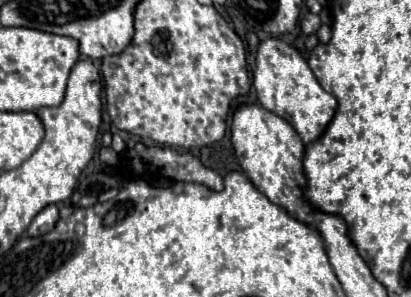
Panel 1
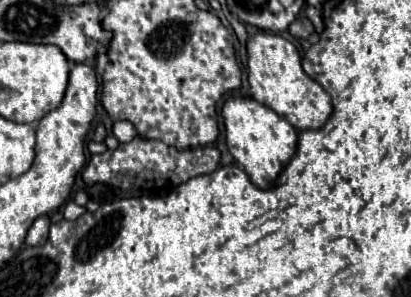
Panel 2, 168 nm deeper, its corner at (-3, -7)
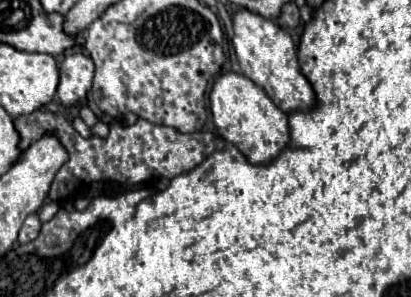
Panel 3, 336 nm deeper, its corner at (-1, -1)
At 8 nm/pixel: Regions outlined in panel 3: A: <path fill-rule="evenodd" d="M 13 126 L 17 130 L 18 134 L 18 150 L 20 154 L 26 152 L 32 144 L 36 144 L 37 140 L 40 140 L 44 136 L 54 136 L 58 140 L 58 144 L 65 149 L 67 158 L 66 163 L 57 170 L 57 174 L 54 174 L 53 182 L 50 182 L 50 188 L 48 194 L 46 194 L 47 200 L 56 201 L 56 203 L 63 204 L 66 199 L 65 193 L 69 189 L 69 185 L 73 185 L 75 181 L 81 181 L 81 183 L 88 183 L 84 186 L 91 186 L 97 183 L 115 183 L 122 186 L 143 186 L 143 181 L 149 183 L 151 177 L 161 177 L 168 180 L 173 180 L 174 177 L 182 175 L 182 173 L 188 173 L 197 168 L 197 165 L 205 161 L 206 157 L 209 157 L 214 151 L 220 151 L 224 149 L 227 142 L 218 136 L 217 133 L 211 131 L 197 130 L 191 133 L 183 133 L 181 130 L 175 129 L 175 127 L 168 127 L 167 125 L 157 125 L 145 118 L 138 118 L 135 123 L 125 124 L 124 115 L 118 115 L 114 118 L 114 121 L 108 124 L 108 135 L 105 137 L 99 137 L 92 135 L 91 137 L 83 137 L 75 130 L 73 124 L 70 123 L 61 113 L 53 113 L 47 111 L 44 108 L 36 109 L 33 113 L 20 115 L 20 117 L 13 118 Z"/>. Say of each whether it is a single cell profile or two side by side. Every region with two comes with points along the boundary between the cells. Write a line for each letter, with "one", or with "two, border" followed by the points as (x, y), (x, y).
A: one

